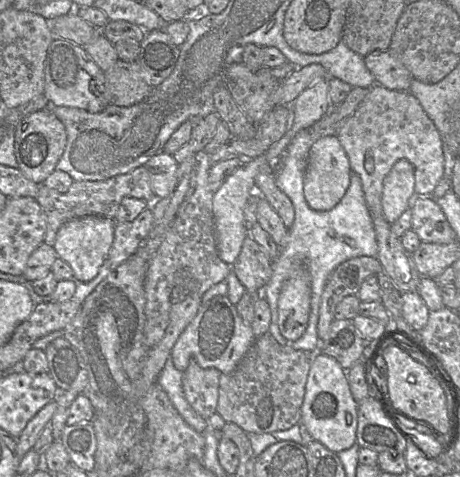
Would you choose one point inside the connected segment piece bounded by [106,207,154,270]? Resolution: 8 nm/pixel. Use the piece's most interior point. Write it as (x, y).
(128, 236)

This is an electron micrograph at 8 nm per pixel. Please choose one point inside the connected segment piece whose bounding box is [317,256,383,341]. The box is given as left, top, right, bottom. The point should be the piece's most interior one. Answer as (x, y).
(347, 278)

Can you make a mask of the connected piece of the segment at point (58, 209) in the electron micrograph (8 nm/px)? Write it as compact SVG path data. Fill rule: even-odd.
M144 165L129 173L103 181L74 181L66 193L59 193L46 187L43 183L38 185L39 189L35 200L42 208L47 222L43 243L50 246L54 245L60 227L72 219L93 215L114 220L122 199L126 197L144 200L149 205L155 201L150 185L150 175Z

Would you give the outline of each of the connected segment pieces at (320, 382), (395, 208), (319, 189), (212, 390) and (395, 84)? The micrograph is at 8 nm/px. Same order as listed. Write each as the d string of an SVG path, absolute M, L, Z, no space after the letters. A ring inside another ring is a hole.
M315 353L305 385L300 419L312 438L335 453L350 448L356 443L357 405L350 391L347 371L331 356Z
M401 159L383 182L382 206L386 220L394 223L411 206L415 196L414 167L406 159Z
M327 134L311 146L304 175L304 197L314 211L329 211L343 198L350 185L352 170L349 158L336 134Z
M191 362L182 372L184 397L203 419L216 412L221 372L216 368L202 368Z
M389 49L367 54L364 62L376 84L391 90L409 91L413 77Z

